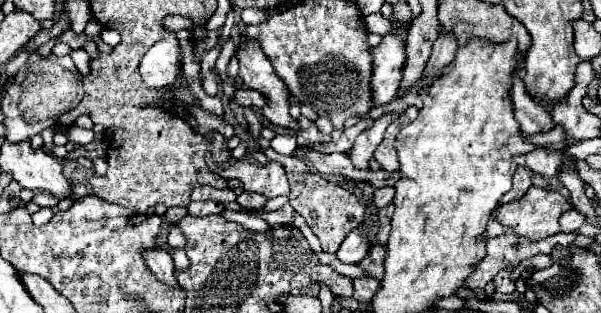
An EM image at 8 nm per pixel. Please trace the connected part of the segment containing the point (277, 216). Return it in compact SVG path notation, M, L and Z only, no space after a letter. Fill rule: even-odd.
M286 203L286 205L284 205L282 209L278 209L278 211L248 212L247 214L261 217L268 225L292 225L292 221L294 221L294 209L292 209L290 203Z

